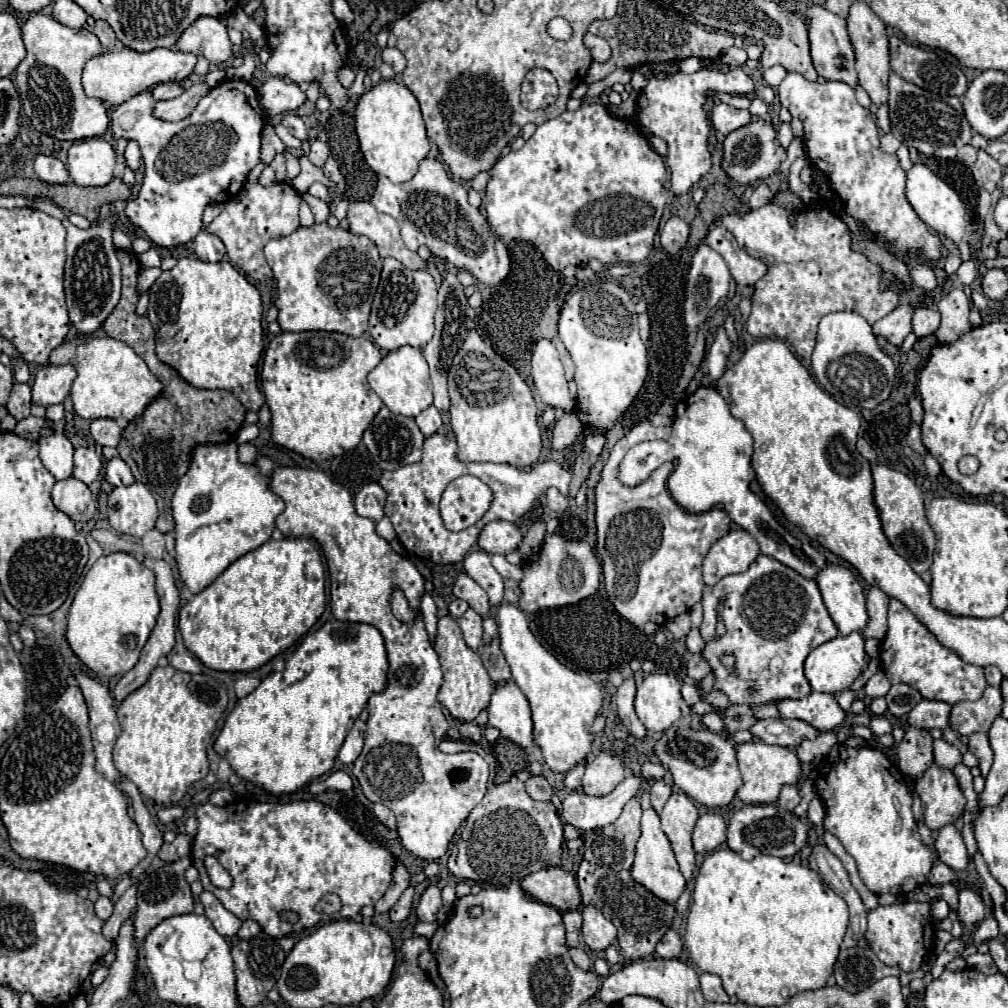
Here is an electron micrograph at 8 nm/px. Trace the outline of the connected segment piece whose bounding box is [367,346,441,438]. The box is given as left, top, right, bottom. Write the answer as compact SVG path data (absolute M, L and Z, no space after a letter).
M403 346L399 350L387 352L385 358L379 362L379 366L369 372L367 382L391 412L409 416L409 418L415 418L421 412L415 418L415 422L425 438L433 436L441 428L441 412L435 406L431 406L433 390L431 390L431 380L429 380L429 366L419 348Z

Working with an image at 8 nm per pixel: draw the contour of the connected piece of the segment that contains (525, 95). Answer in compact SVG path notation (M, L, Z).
M541 68L529 70L521 88L521 104L527 110L537 110L553 104L557 100L557 82L555 78Z

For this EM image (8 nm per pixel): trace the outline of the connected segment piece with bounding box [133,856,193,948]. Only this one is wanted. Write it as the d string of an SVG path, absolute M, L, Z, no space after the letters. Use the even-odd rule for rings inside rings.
M185 856L177 862L165 862L159 868L151 868L145 872L145 876L137 884L137 910L133 914L133 928L135 928L135 942L137 948L143 944L145 936L165 918L189 914L193 912L193 896L189 890L189 884L185 882L185 870L191 866L191 858Z

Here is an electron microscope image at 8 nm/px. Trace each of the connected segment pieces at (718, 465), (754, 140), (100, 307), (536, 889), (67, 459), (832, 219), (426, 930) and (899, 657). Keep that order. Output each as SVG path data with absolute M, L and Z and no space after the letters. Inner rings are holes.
M699 386L695 394L677 404L669 446L673 446L675 470L667 480L667 488L681 508L693 514L723 508L731 522L747 530L757 540L765 556L779 560L805 578L815 578L815 574L825 566L825 556L819 550L813 550L813 556L807 556L801 550L801 542L793 538L773 518L767 504L751 492L749 484L755 478L751 468L753 438L745 424L729 414L727 402L715 388Z
M765 120L751 122L749 126L731 132L723 144L723 170L737 184L753 184L759 180L767 180L783 160L785 160L785 150L777 142L777 132Z
M107 218L105 222L93 224L89 230L79 230L73 224L67 224L67 262L65 262L65 294L69 318L79 334L91 334L101 326L101 322L111 314L121 296L121 264L115 254L115 246L111 240L115 218Z
M549 866L535 874L529 874L521 882L523 890L539 902L545 902L561 912L575 910L581 902L581 894L575 876L561 866Z
M51 434L39 438L39 458L43 466L55 476L55 480L65 480L73 470L73 446L61 434Z
M769 202L761 208L749 210L745 214L719 216L715 220L715 226L717 224L727 228L735 236L741 250L745 250L749 256L759 258L769 264L769 274L765 274L765 278L761 278L755 284L755 292L751 296L753 308L751 308L751 314L746 322L747 331L751 336L757 336L757 338L761 338L761 336L763 338L773 338L773 336L785 338L785 342L789 342L795 348L795 352L803 358L805 364L811 360L811 354L815 348L815 338L817 338L817 324L825 314L837 312L837 310L855 310L869 324L875 324L885 314L889 314L899 302L899 296L895 290L881 286L883 270L879 266L871 264L863 254L851 250L851 238L849 238L847 226L837 216L833 216L827 208L811 208L807 212L797 214L795 226L793 226L787 210L775 202Z
M418 922L414 928L414 934L417 936L425 937L427 940L430 940L437 930L439 924L437 922L433 923L423 923Z
M889 598L887 624L889 630L881 642L881 668L891 684L905 682L917 688L923 698L943 700L947 704L981 698L987 686L983 668L963 662L957 652L945 648L897 598Z

